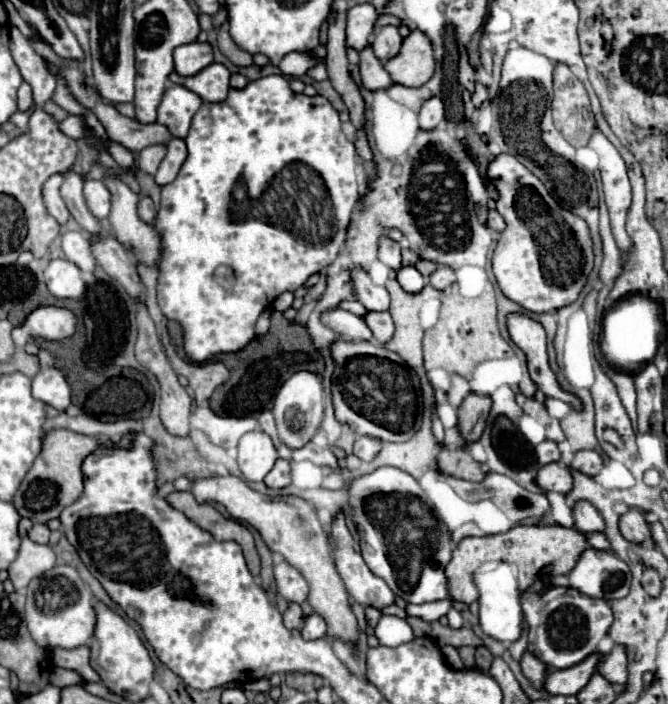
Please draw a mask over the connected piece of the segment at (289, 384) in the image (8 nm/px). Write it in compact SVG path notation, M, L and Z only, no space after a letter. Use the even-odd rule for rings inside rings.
M308 370L292 374L282 384L282 388L276 394L274 408L272 408L276 426L278 426L278 434L288 448L302 448L316 434L316 430L322 422L322 412L324 412L324 390L322 390L320 376L316 372L308 372Z

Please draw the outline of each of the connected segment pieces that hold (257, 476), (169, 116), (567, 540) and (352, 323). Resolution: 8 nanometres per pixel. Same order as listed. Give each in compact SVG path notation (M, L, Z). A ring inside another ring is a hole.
M252 430L240 438L238 466L246 480L260 482L278 460L278 450L264 430Z
M172 84L158 106L158 124L164 124L174 138L186 138L190 130L190 122L196 110L202 106L202 98L192 90Z
M536 524L536 526L514 526L504 534L494 534L494 536L482 536L482 538L464 538L456 544L454 552L452 552L452 560L446 566L446 576L450 582L450 596L458 602L466 602L472 604L474 600L478 600L478 590L476 584L472 582L472 574L476 572L476 568L480 568L486 562L492 560L502 560L502 562L510 562L516 564L520 574L518 574L518 584L520 590L528 590L536 580L538 580L538 572L552 564L552 574L568 574L580 554L588 548L586 536L576 530L576 526L564 528L560 524L556 526L544 526L544 524Z
M336 308L332 312L326 312L322 316L322 320L336 330L338 334L342 334L348 340L360 342L360 340L372 340L372 330L368 330L368 326L364 326L364 320L360 316L354 316L342 308Z

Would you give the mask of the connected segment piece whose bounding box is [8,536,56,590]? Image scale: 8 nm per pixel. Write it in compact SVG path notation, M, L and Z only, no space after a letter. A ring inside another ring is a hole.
M26 536L22 538L16 560L8 568L10 580L16 590L22 590L28 586L32 578L38 578L40 574L44 574L44 570L50 570L54 564L56 564L54 550L50 546L36 544Z

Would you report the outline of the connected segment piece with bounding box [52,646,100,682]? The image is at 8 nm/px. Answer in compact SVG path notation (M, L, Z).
M78 646L74 650L64 650L64 648L56 648L54 652L54 664L60 668L68 668L68 670L76 670L80 672L88 682L100 682L100 676L94 672L94 668L90 666L88 658L90 658L90 650L88 646Z

